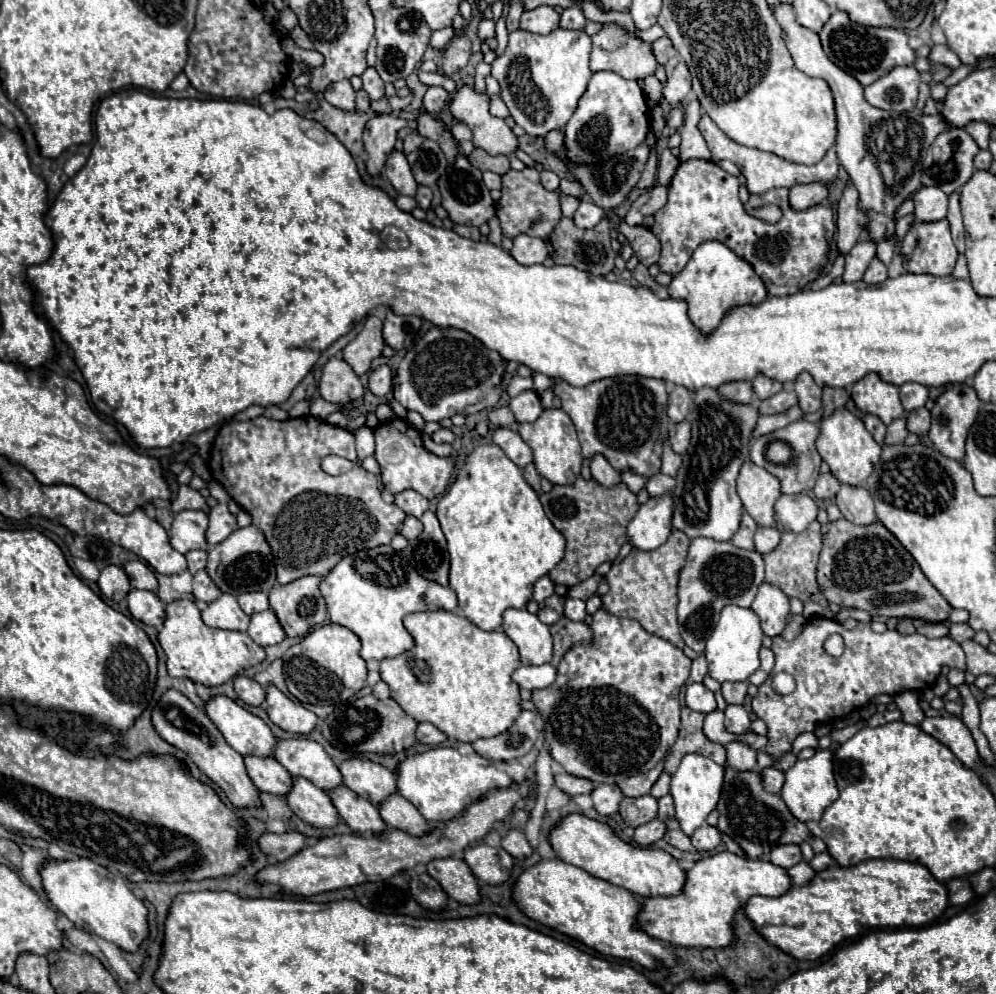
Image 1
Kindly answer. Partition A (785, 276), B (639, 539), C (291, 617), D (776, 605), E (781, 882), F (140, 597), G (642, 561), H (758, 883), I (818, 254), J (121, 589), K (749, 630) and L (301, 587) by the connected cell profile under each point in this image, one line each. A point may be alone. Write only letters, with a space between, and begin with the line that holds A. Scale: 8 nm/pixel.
A I
B
C L
D
E H
F
G
J
K

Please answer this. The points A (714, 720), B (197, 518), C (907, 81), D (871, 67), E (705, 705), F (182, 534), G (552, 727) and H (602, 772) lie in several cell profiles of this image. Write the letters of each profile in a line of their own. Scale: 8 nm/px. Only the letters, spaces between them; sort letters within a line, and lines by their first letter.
A
B F
C
D
E
G H

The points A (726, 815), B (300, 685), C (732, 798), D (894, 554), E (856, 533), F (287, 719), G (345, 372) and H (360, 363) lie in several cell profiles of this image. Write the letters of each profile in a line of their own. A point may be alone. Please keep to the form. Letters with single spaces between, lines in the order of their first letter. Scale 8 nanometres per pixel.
A C
B
D E
F
G
H

